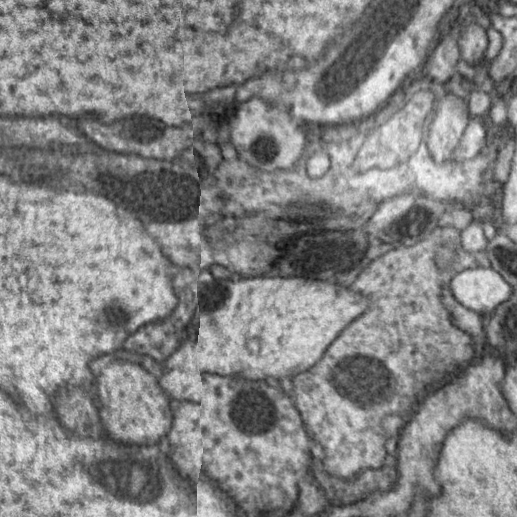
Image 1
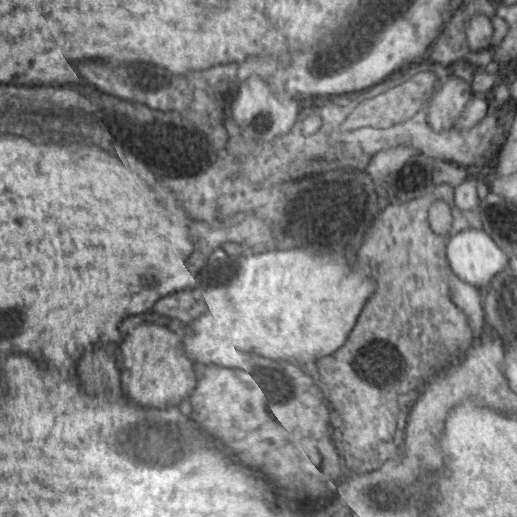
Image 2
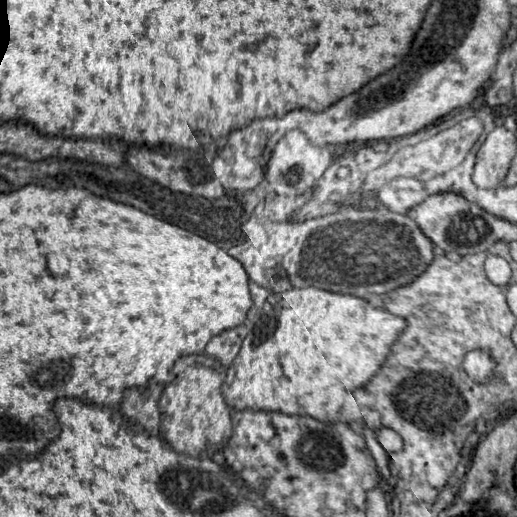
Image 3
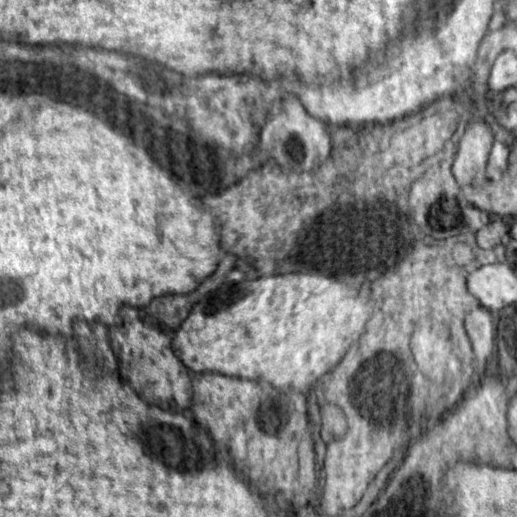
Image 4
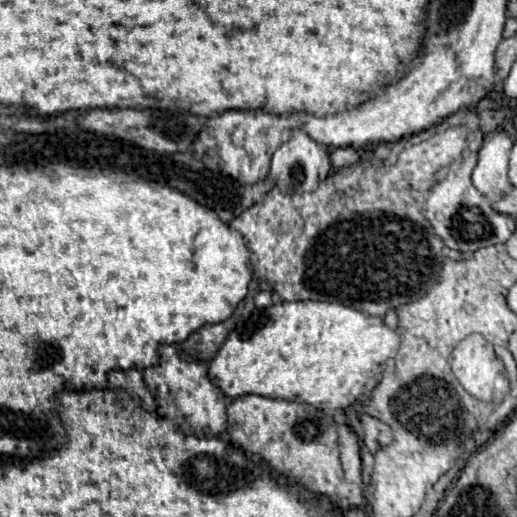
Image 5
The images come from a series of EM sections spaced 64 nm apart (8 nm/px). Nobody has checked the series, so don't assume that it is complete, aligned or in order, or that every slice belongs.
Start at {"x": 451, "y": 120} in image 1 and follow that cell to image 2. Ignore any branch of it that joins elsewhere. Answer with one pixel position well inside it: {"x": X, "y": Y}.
{"x": 446, "y": 109}

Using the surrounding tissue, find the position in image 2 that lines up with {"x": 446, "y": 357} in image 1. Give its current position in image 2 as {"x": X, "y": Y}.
{"x": 448, "y": 337}

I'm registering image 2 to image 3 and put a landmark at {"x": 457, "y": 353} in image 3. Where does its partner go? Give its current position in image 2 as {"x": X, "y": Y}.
{"x": 403, "y": 319}

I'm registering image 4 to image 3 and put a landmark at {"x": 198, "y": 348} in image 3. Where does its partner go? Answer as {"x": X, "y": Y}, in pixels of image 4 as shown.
{"x": 138, "y": 302}

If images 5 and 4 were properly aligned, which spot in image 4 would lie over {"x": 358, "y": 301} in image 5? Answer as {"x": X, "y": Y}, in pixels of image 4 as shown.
{"x": 340, "y": 274}

